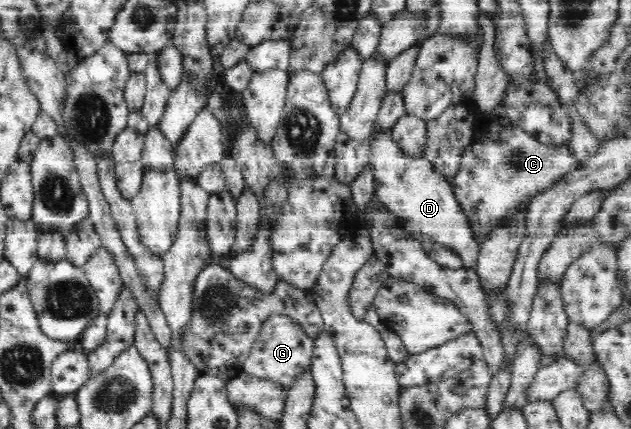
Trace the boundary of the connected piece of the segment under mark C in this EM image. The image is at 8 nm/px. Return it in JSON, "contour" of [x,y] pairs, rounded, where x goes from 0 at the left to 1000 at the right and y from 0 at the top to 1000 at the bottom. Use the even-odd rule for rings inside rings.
{"contour":[[[813,291],[799,296],[784,315],[761,312],[761,319],[737,345],[726,401],[708,422],[716,436],[729,485],[743,513],[754,564],[764,566],[786,527],[796,527],[799,513],[811,508],[811,499],[821,499],[821,490],[827,490],[824,476],[832,476],[835,483],[853,452],[872,438],[878,424],[887,424],[900,401],[919,392],[921,378],[906,361],[906,352],[897,338],[857,333],[842,312]]]}

